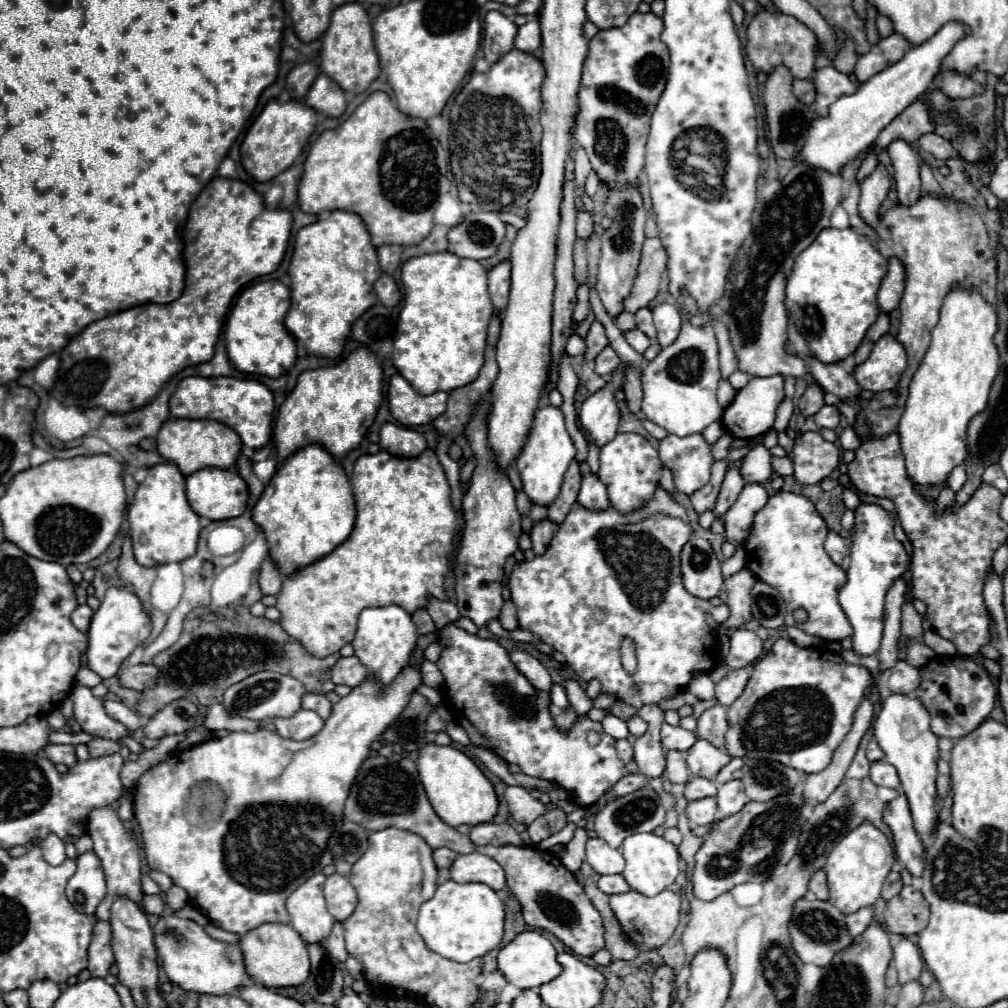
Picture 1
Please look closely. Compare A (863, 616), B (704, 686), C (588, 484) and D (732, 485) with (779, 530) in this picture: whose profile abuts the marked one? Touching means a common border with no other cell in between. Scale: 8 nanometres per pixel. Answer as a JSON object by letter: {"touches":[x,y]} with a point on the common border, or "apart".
{"A":{"touches":[841,606]},"B":"apart","C":"apart","D":"apart"}

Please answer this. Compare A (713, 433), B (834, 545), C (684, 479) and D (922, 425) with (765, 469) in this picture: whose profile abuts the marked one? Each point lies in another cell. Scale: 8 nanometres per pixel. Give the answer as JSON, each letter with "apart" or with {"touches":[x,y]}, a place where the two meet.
{"A":"apart","B":"apart","C":"apart","D":"apart"}

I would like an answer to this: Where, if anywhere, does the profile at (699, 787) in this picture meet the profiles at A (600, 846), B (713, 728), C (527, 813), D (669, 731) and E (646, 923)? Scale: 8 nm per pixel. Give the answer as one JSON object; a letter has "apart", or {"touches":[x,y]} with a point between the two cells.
{"A":"apart","B":"apart","C":"apart","D":"apart","E":"apart"}

